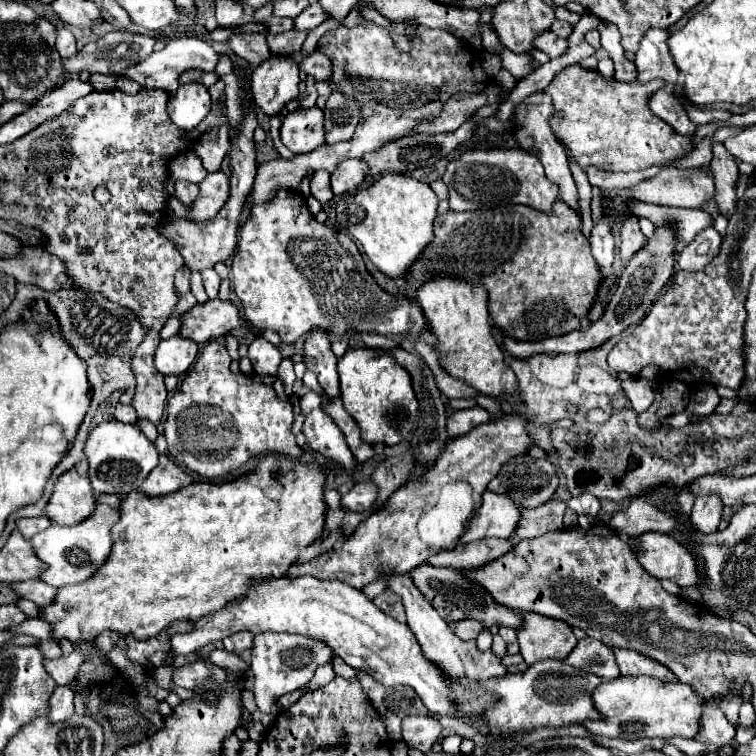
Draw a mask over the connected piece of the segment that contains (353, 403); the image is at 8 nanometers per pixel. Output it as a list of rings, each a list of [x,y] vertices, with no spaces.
[[[369,348],[347,350],[339,360],[339,378],[341,378],[341,400],[345,410],[361,428],[363,442],[383,442],[393,446],[407,438],[413,430],[419,404],[415,392],[411,392],[411,378],[403,366],[399,366],[391,356],[379,354]]]

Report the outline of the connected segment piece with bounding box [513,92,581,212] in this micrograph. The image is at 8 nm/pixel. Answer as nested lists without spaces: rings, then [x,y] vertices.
[[[537,92],[533,96],[529,96],[521,106],[517,106],[515,110],[517,118],[513,118],[517,122],[517,142],[531,152],[535,158],[539,158],[539,162],[545,168],[545,176],[559,186],[559,200],[565,202],[569,208],[573,208],[575,212],[579,210],[579,194],[577,194],[577,186],[573,182],[571,170],[569,170],[569,162],[567,162],[567,154],[563,150],[563,146],[557,142],[557,138],[553,138],[553,132],[549,130],[549,114],[553,114],[553,106],[549,106],[549,98],[545,98],[545,94]]]

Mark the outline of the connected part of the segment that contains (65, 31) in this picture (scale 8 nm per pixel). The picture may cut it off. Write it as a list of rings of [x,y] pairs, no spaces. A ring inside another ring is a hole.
[[[59,28],[57,30],[57,52],[61,54],[61,58],[73,58],[77,54],[75,36],[69,28]]]

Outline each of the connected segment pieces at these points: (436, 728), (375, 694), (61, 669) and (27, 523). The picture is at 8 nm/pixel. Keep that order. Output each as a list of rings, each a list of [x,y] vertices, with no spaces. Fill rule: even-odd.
[[[429,716],[403,720],[403,740],[411,748],[429,752],[431,746],[439,740],[439,736],[441,736],[441,724]]]
[[[359,672],[359,682],[363,684],[363,690],[369,696],[369,700],[373,702],[373,706],[377,710],[383,710],[383,692],[385,692],[385,688],[375,678],[369,678],[369,674],[365,674],[365,672]]]
[[[85,642],[85,646],[75,646],[69,658],[57,658],[57,660],[45,658],[43,666],[59,686],[71,684],[77,676],[79,666],[83,664],[83,652],[89,652],[89,650],[91,650],[91,644]]]
[[[37,516],[37,518],[19,518],[17,520],[17,530],[21,532],[23,538],[31,538],[35,532],[41,532],[45,528],[49,528],[51,522],[45,516]]]

